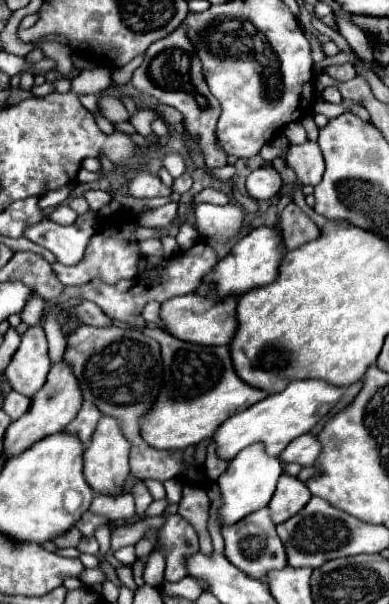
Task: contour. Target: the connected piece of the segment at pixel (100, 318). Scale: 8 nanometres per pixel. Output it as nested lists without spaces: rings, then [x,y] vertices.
[[[80,302],[76,308],[78,318],[82,318],[84,324],[92,324],[92,326],[110,326],[112,320],[92,302]]]

